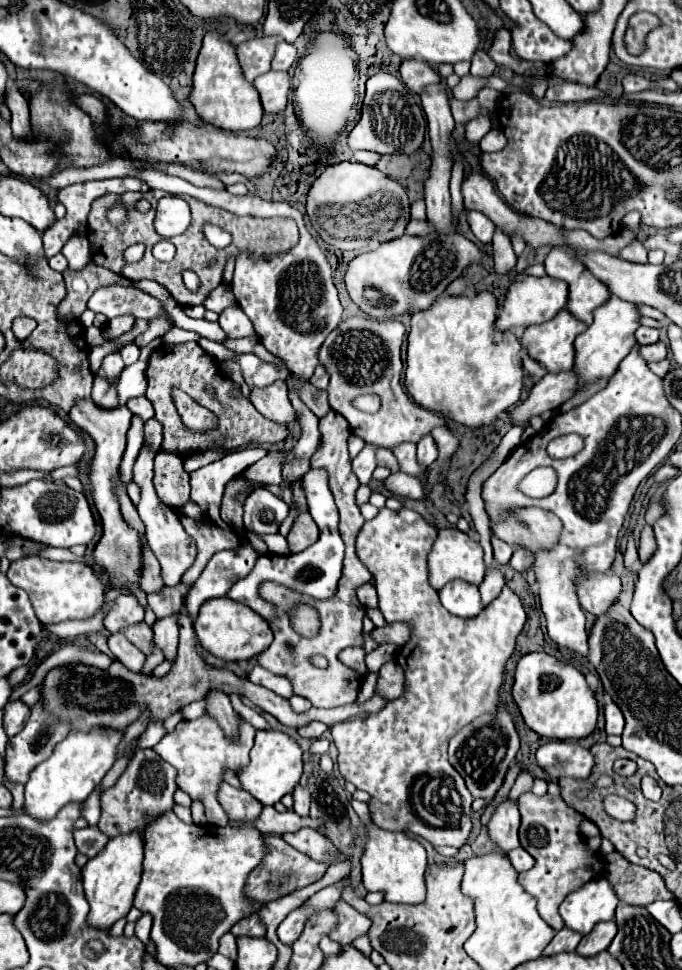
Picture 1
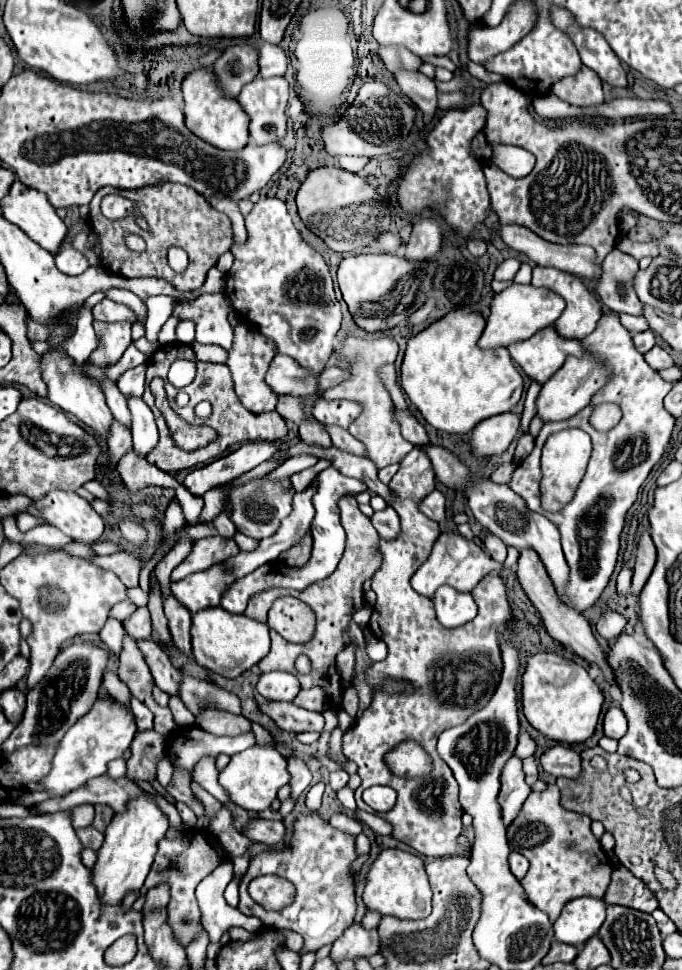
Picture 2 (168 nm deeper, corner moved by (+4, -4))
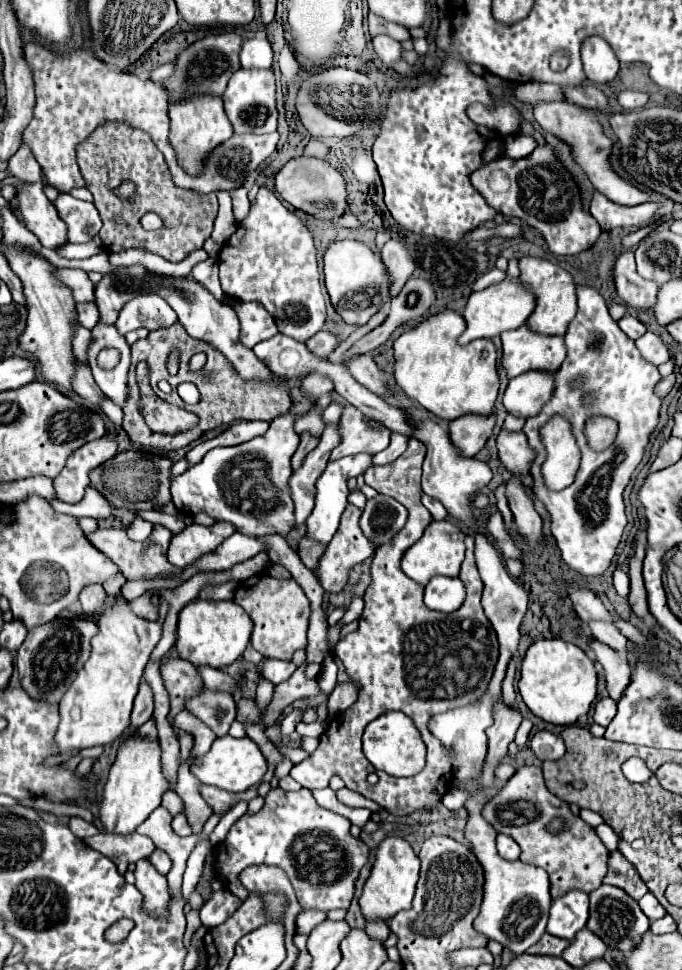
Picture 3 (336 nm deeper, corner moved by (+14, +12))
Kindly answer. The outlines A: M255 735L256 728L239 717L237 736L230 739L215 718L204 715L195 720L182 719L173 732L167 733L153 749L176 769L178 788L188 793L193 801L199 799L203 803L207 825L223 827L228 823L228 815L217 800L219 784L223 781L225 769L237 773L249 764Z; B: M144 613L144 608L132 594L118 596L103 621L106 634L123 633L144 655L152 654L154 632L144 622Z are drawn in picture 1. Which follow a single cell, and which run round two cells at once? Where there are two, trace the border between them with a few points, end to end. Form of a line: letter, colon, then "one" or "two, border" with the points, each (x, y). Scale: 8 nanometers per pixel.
A: one
B: two, border (143, 621), (132, 623), (122, 628), (119, 632)

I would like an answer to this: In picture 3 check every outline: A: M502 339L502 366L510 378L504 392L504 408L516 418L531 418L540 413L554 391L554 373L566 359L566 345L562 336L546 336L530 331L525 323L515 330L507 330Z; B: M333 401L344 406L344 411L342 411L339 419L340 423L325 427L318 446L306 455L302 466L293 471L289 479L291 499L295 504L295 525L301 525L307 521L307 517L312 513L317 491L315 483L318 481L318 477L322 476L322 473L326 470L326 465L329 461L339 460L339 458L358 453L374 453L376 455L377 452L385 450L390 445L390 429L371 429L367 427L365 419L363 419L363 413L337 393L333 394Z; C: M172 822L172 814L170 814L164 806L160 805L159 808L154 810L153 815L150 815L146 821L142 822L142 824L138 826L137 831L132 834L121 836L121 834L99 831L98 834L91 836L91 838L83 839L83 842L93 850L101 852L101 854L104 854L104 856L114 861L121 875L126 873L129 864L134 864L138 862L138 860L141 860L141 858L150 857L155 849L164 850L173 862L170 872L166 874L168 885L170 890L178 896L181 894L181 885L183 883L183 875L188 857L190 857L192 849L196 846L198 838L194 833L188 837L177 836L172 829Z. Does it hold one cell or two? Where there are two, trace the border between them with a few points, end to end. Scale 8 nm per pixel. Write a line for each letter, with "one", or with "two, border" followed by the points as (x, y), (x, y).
A: two, border (553, 373), (531, 370), (510, 379)
B: two, border (339, 423), (340, 439), (330, 452), (329, 460)
C: two, border (136, 832), (146, 835), (157, 848)

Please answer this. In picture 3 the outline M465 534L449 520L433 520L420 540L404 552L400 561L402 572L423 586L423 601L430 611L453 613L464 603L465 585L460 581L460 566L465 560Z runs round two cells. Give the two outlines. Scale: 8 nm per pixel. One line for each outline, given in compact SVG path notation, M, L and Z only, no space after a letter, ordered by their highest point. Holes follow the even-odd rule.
M433 520L427 525L420 540L404 552L400 561L402 572L420 586L426 587L433 576L458 577L460 566L465 560L466 545L464 543L465 534L456 524L449 520Z
M433 576L423 587L423 601L430 611L453 613L464 603L465 585L459 577Z

